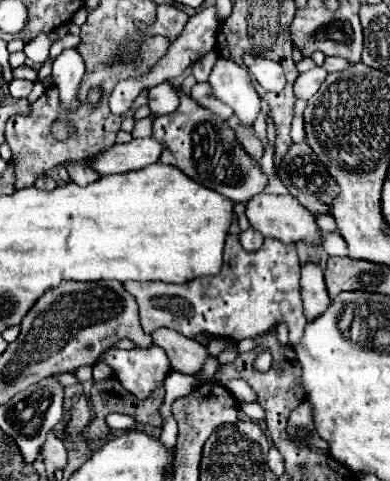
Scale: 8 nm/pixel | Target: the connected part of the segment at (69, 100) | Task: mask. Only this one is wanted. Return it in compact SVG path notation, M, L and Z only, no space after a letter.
M65 49L59 57L55 57L51 77L59 89L61 103L65 107L79 105L79 101L75 99L75 93L77 93L83 73L85 73L85 63L83 63L83 57L79 55L77 49Z

